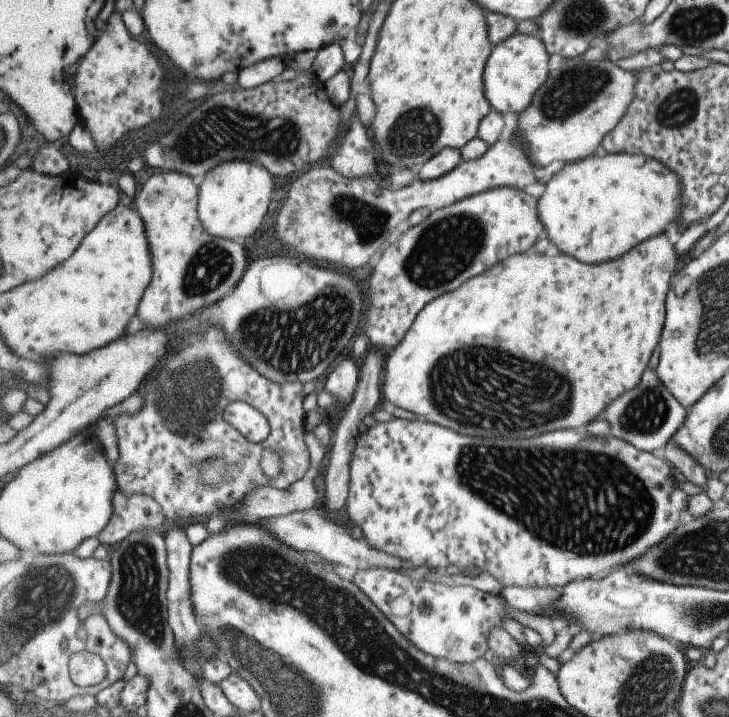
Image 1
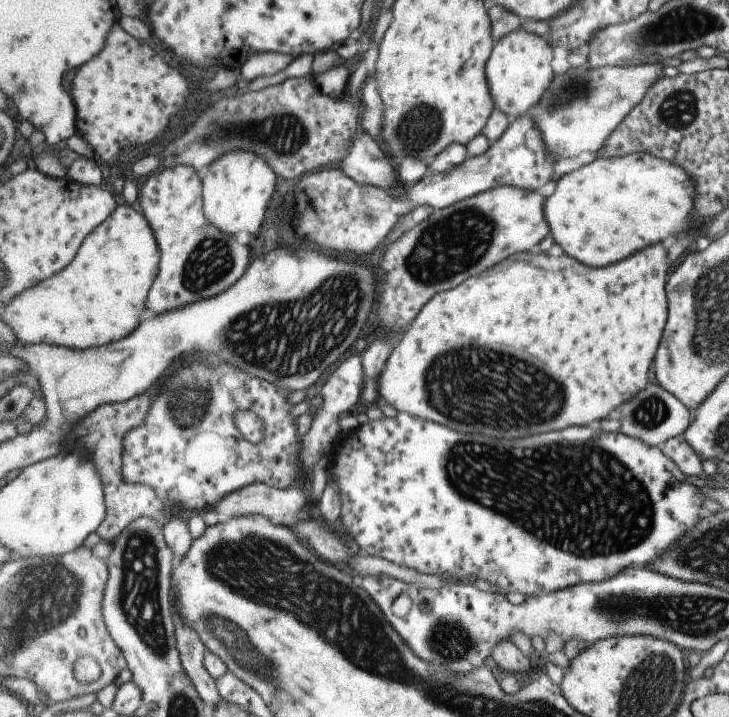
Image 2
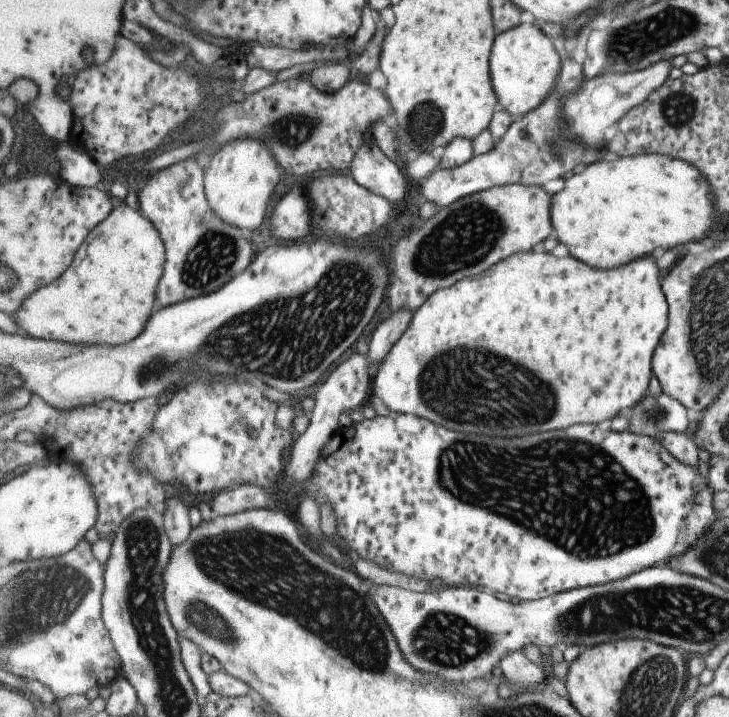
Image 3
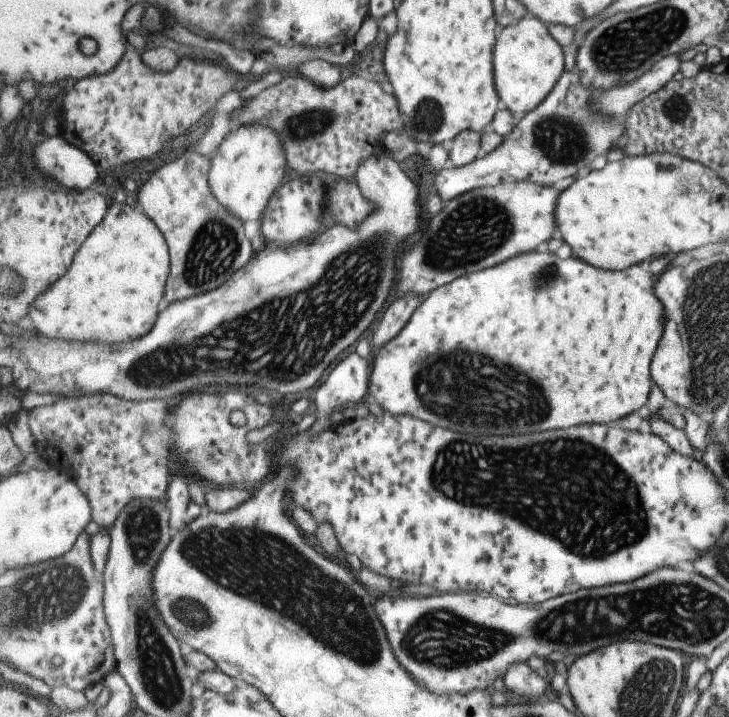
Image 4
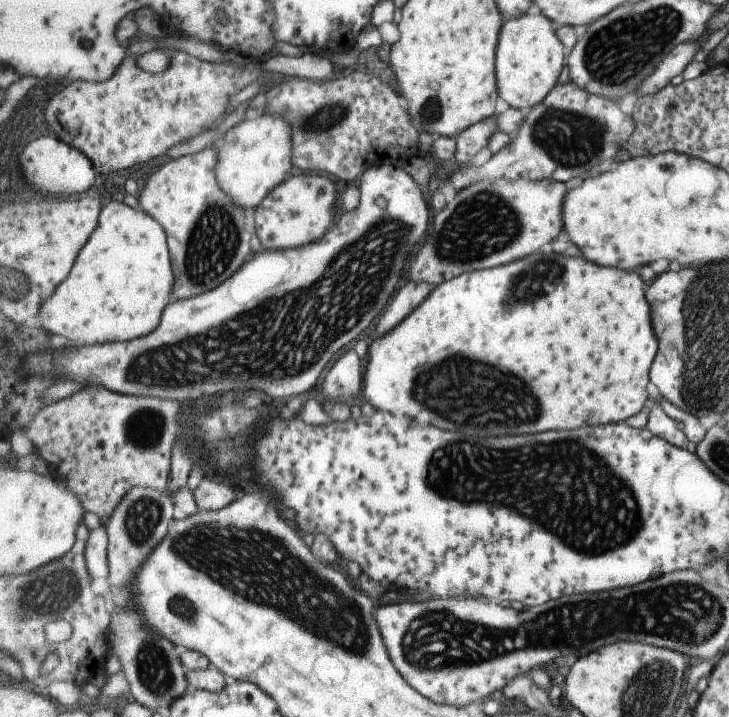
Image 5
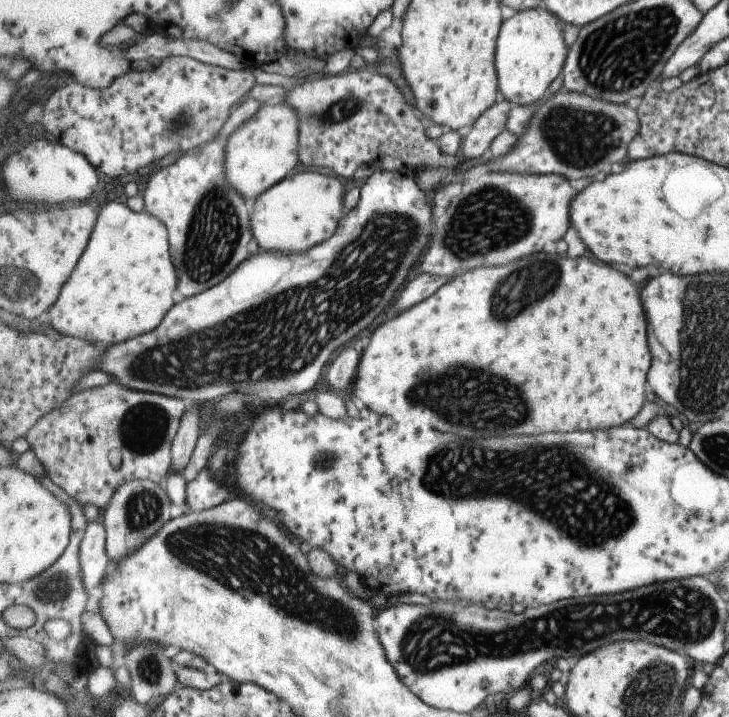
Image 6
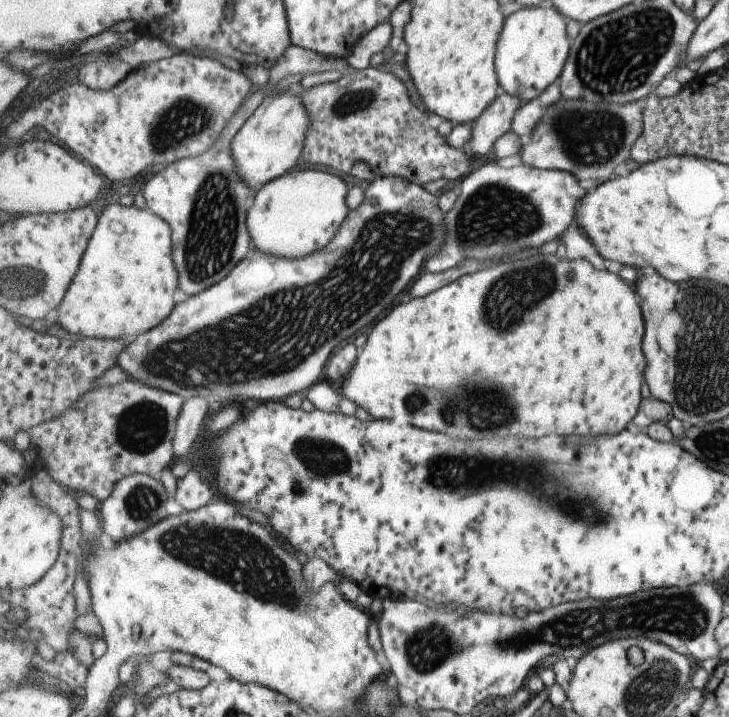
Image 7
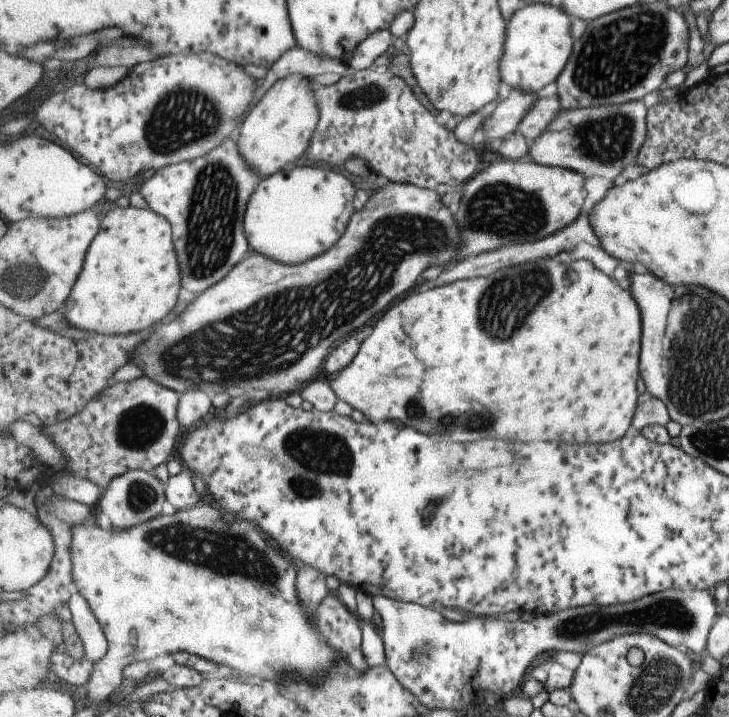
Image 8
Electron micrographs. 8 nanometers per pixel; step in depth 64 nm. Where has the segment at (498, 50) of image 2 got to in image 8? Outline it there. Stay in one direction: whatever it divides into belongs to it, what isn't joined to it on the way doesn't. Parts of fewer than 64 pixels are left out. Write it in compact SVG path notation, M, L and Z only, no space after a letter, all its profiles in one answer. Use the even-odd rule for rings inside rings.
M555 1L550 4L527 4L517 10L507 22L504 57L500 72L503 82L513 89L528 91L531 95L541 95L564 73L572 58L575 41L571 36L571 15Z

